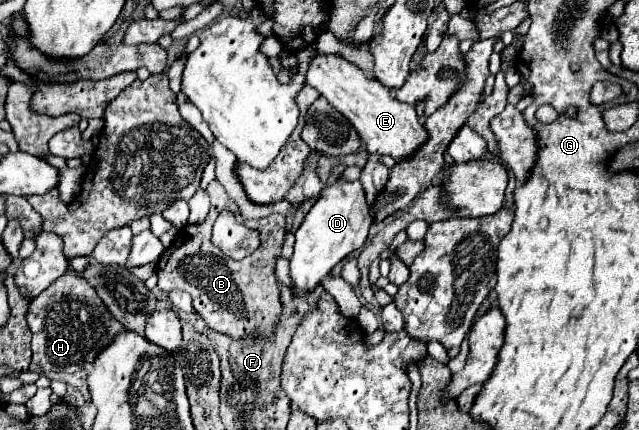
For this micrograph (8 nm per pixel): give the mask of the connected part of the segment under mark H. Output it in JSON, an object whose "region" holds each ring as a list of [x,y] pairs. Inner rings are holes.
{"region":[[[75,271],[63,275],[47,291],[43,291],[43,295],[31,301],[27,323],[33,333],[33,361],[29,371],[37,373],[75,373],[85,369],[95,361],[95,355],[99,355],[99,351],[103,351],[103,347],[107,347],[107,343],[125,329],[119,321],[111,319],[111,313],[103,307],[95,289],[87,285],[85,279],[79,279]]]}

